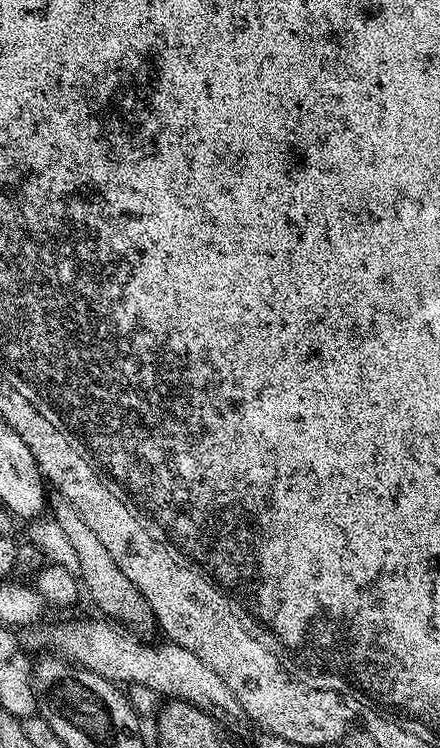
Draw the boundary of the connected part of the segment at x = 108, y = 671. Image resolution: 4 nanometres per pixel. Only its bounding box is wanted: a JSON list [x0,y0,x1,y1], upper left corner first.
[48,619,246,725]

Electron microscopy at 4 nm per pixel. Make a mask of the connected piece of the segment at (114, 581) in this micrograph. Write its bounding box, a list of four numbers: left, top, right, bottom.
[48,493,152,624]

